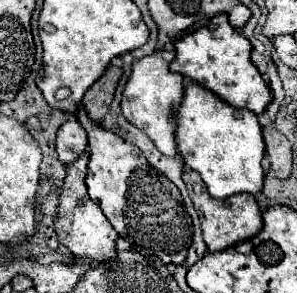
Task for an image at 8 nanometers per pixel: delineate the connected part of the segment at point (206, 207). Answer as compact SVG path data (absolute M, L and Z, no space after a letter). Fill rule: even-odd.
M184 171L184 183L188 187L188 195L194 203L194 209L200 215L202 221L202 233L204 233L204 241L208 245L208 251L224 251L228 247L234 247L242 241L248 241L250 237L256 237L258 231L262 231L262 211L256 203L256 199L248 193L238 193L234 197L228 199L214 199L210 197L200 173L194 171Z

